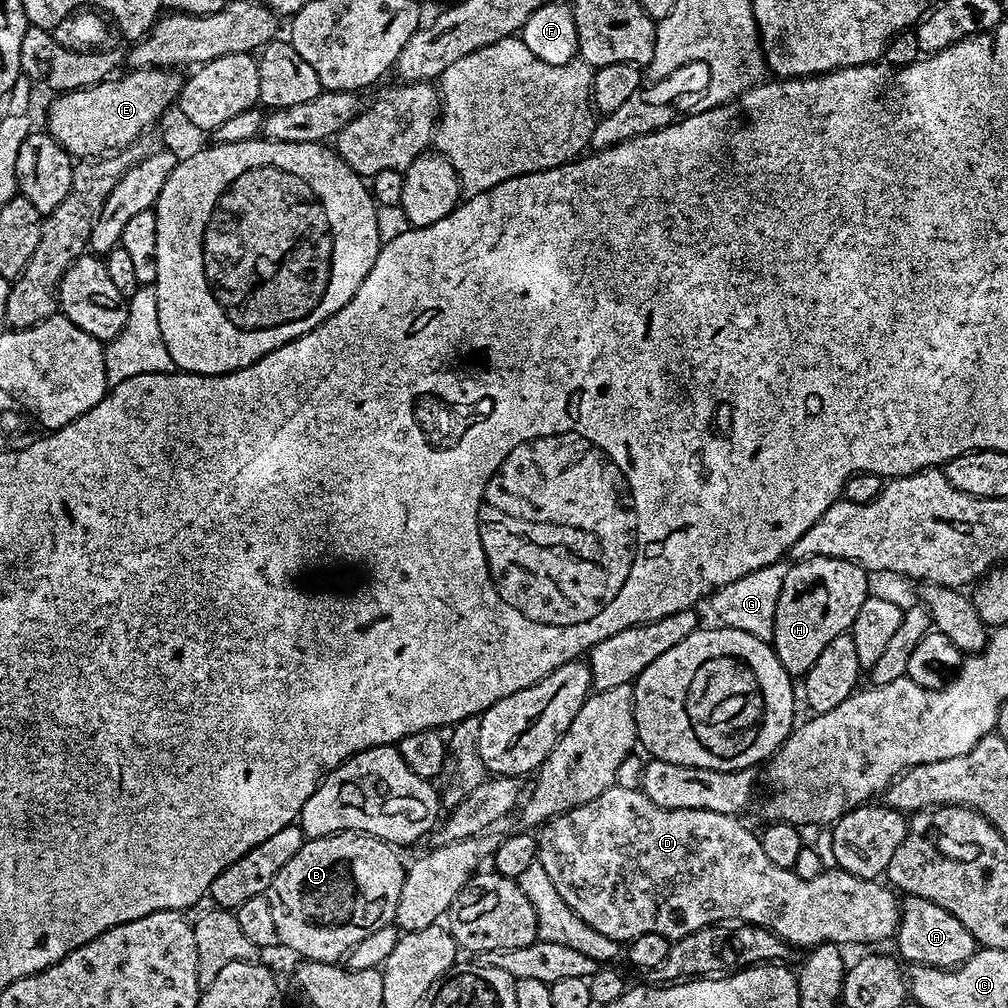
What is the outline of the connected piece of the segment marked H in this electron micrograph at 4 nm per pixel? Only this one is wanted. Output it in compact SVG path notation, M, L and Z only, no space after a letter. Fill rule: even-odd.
M829 556L797 560L789 567L770 641L789 676L803 678L829 642L851 629L858 610L862 610L862 602L870 595L868 579L869 573L860 564Z

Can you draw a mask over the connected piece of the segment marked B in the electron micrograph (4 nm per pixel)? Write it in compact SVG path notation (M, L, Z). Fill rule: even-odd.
M336 832L333 836L323 836L317 840L305 839L302 850L298 850L298 854L294 854L294 858L290 858L290 862L286 862L286 866L282 866L282 870L278 870L278 878L274 878L274 882L266 893L270 906L274 910L274 923L278 926L280 944L288 947L292 952L297 952L297 957L335 964L343 961L347 957L348 951L354 946L358 946L358 942L362 942L362 938L374 934L374 930L379 930L381 926L393 923L396 919L398 898L402 894L406 871L406 864L400 861L400 856L396 852L399 851L387 840L380 840L377 836L367 836L365 832Z

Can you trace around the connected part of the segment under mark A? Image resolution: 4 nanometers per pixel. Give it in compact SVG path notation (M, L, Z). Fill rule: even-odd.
M909 895L903 897L900 905L900 926L894 937L895 944L895 951L905 961L908 959L909 965L925 964L931 968L950 969L968 961L978 947L974 934L970 934L970 930L966 930L950 910L942 910L942 906L926 898Z

